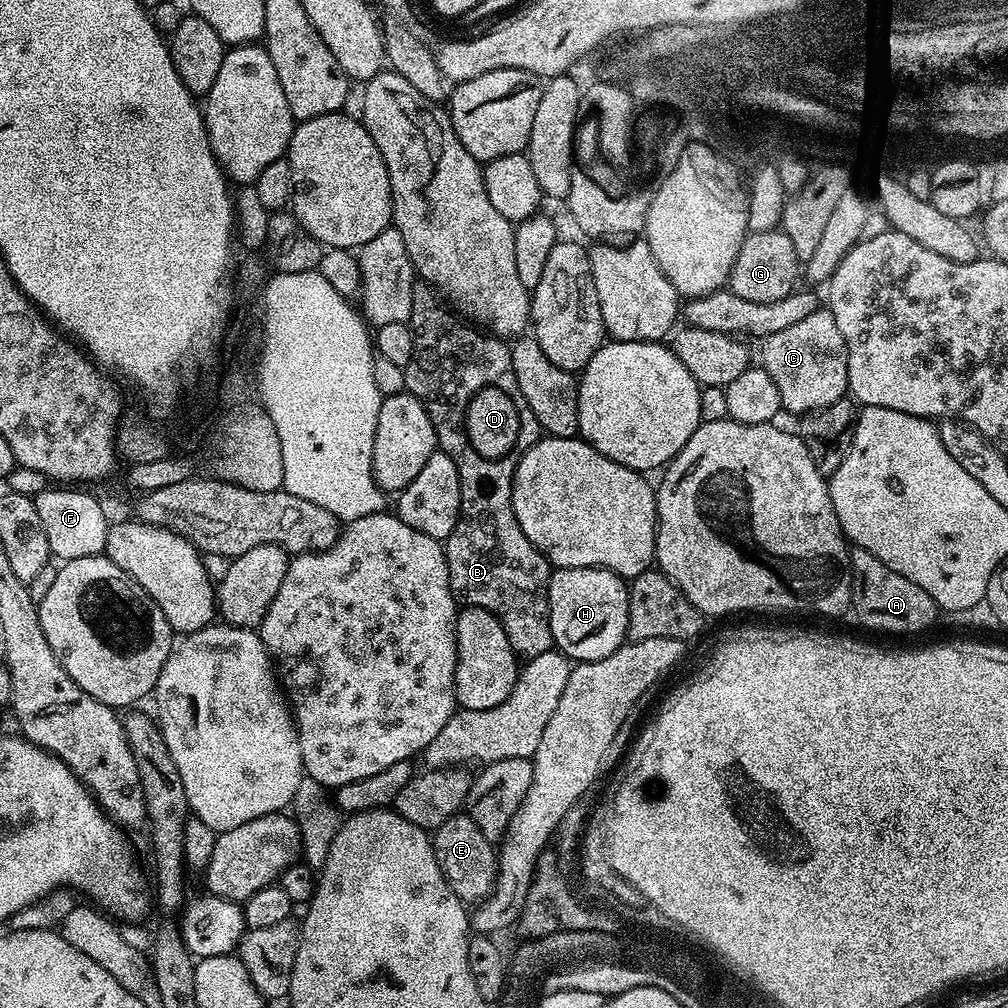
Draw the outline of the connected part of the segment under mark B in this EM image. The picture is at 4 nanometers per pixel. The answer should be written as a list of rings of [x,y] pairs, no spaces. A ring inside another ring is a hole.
[[[416,283],[414,298],[410,298],[410,310],[412,311],[410,327],[414,334],[414,354],[408,365],[402,369],[403,387],[411,396],[418,398],[418,402],[422,402],[434,426],[439,451],[445,452],[454,462],[454,466],[458,466],[460,479],[460,516],[456,519],[456,525],[448,539],[443,541],[452,592],[465,605],[485,608],[487,612],[494,613],[498,622],[506,630],[506,638],[512,649],[516,651],[517,657],[525,661],[533,660],[538,654],[546,654],[554,648],[548,617],[550,565],[548,559],[532,545],[530,538],[522,534],[522,526],[518,526],[518,518],[514,518],[512,479],[522,454],[526,454],[526,450],[530,450],[530,446],[534,446],[536,441],[541,439],[540,423],[538,418],[534,418],[530,406],[526,406],[526,398],[522,398],[522,390],[518,390],[518,378],[514,378],[512,365],[512,350],[501,337],[485,334],[479,327],[457,318],[441,303],[430,284]],[[486,390],[498,390],[510,402],[514,402],[514,408],[518,408],[518,412],[522,412],[524,416],[524,430],[520,436],[520,444],[516,444],[506,458],[498,462],[486,462],[486,466],[482,466],[482,460],[466,444],[462,436],[464,432],[460,430],[464,428],[464,414],[470,404],[468,400],[478,398]]]

